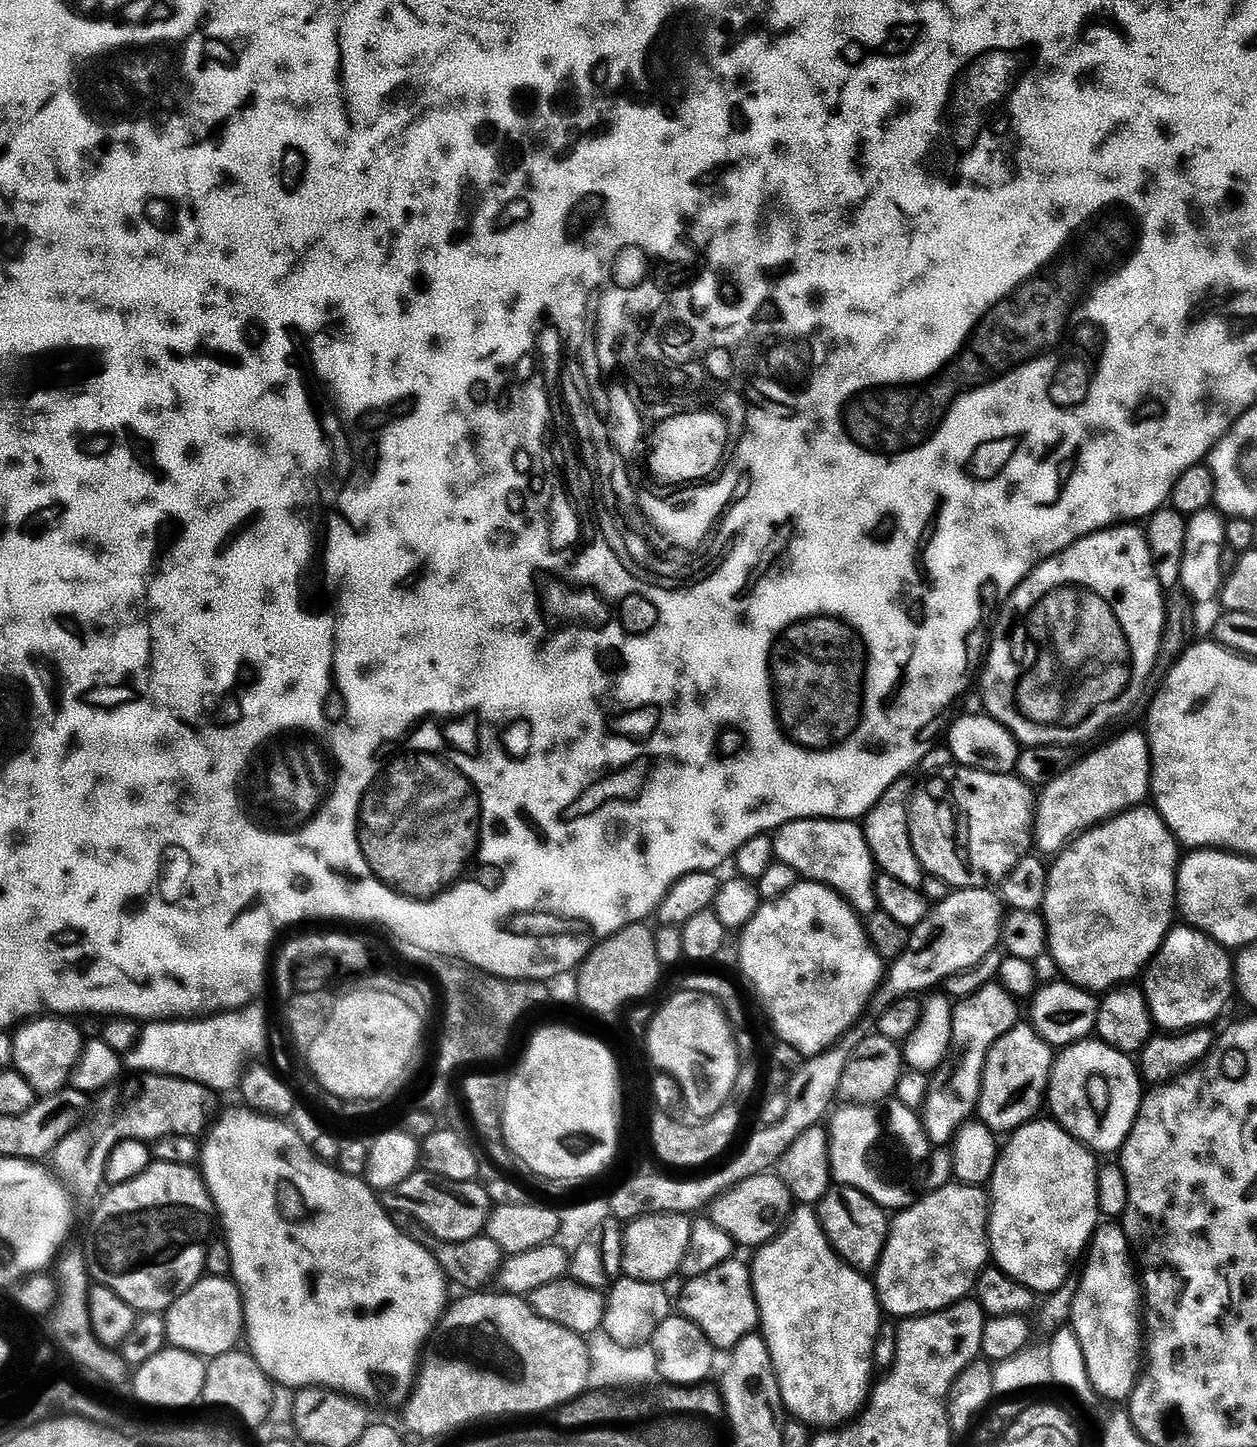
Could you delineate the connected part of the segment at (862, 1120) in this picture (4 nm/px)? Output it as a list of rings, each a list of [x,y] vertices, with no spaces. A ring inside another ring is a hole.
[[[895,1098],[880,1107],[866,1104],[844,1107],[848,1108],[837,1107],[830,1116],[832,1175],[835,1183],[862,1190],[862,1194],[885,1210],[907,1208],[914,1200],[903,1184],[908,1176],[908,1168],[896,1163],[903,1158],[904,1152],[920,1152],[926,1148],[924,1126],[920,1123],[919,1115],[913,1109],[902,1106],[902,1102]]]

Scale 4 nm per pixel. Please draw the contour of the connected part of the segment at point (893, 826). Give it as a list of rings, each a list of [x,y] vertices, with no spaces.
[[[911,779],[895,780],[878,798],[875,806],[863,817],[864,837],[870,846],[872,859],[881,873],[890,878],[898,878],[902,886],[910,886],[917,890],[923,889],[925,871],[918,862],[918,854],[914,854],[914,842],[910,842],[910,818],[908,806],[914,795],[914,784]]]

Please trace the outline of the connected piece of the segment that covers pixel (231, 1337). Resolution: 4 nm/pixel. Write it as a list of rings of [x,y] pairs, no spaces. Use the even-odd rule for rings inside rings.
[[[205,1275],[164,1316],[167,1343],[201,1358],[215,1358],[233,1351],[245,1335],[244,1298],[232,1278]]]

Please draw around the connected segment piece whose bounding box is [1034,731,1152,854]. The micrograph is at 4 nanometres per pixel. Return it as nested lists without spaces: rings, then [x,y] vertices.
[[[1140,731],[1124,732],[1114,737],[1085,760],[1077,759],[1054,782],[1044,785],[1034,804],[1035,847],[1040,847],[1041,853],[1063,852],[1089,828],[1111,820],[1130,808],[1141,807],[1149,799],[1151,787],[1152,749],[1148,747],[1147,735]]]

